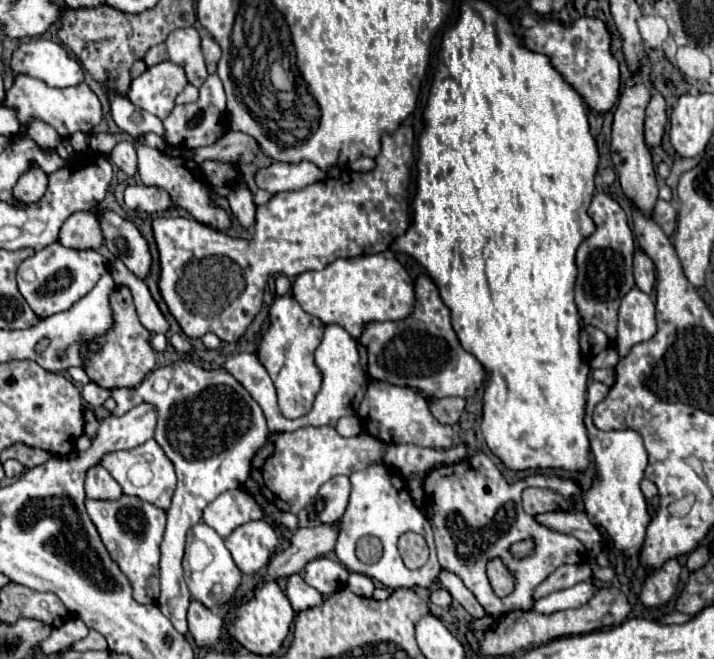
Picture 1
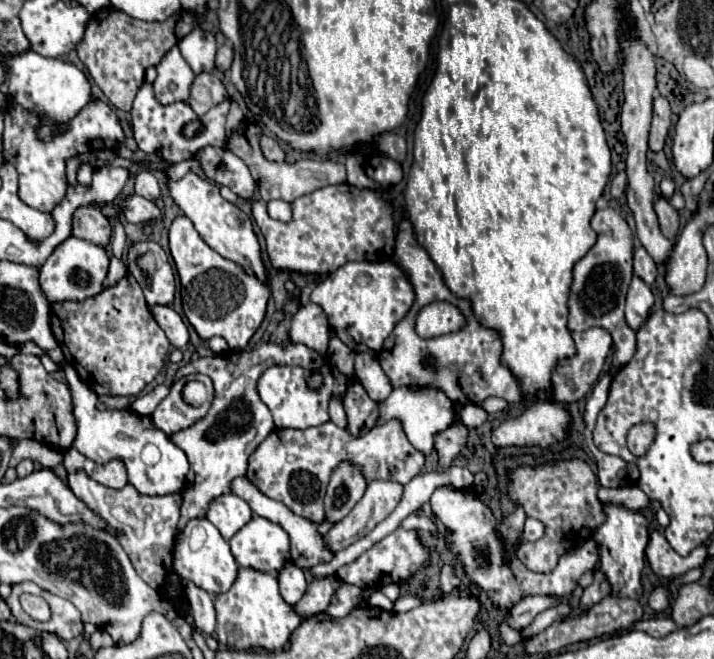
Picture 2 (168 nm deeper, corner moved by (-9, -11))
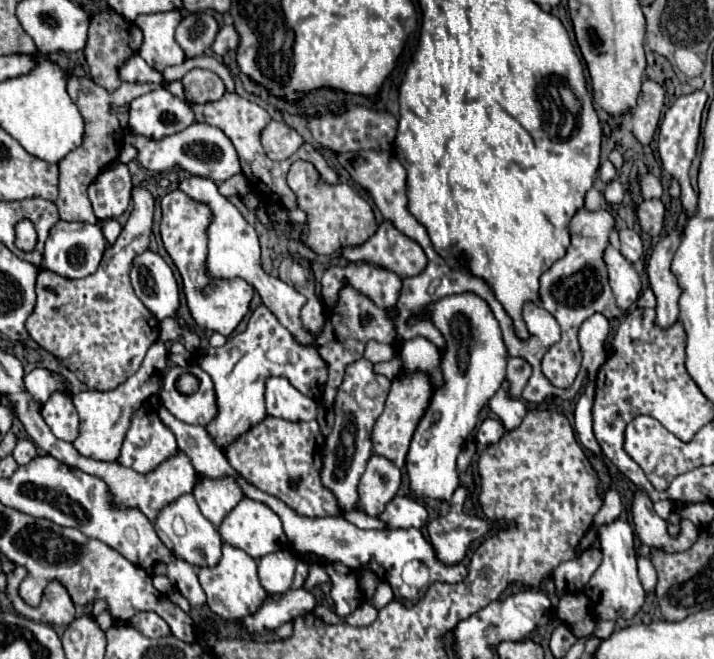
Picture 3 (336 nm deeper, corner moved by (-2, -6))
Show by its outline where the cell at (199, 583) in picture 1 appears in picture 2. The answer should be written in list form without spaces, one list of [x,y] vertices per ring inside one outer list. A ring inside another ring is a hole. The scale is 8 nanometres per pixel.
[[[191,519],[185,525],[183,535],[179,535],[179,541],[175,545],[173,569],[183,579],[191,579],[195,585],[199,585],[201,589],[205,589],[213,595],[227,591],[237,577],[237,563],[235,563],[235,557],[231,555],[229,543],[221,537],[219,529],[207,519]],[[193,543],[197,543],[197,545],[193,545]]]

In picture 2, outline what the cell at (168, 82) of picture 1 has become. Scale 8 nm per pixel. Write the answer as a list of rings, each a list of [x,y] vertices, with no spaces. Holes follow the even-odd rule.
[[[177,45],[163,55],[163,59],[155,65],[155,69],[157,69],[157,79],[153,83],[153,89],[155,89],[155,97],[161,103],[167,105],[167,103],[189,99],[189,87],[195,79],[195,73],[181,57]]]

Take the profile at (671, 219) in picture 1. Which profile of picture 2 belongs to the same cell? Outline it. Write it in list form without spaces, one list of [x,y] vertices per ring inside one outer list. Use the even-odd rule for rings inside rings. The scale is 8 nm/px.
[[[659,199],[655,201],[653,205],[655,213],[657,213],[657,219],[659,219],[659,225],[661,225],[661,233],[673,241],[675,235],[677,235],[677,229],[679,229],[679,213],[671,207],[671,203],[667,199]]]

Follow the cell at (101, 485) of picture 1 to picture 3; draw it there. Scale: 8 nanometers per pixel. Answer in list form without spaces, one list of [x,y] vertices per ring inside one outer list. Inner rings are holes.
[[[158,340],[154,346],[150,346],[140,370],[130,376],[126,382],[122,382],[118,388],[108,390],[108,392],[80,392],[74,394],[74,406],[80,414],[80,436],[74,442],[74,448],[86,456],[86,458],[94,458],[94,460],[102,460],[102,462],[116,462],[120,456],[120,448],[124,442],[124,434],[128,430],[130,418],[134,414],[134,410],[138,406],[142,406],[152,394],[158,392],[158,384],[162,378],[162,372],[166,368],[166,358],[168,358],[168,350],[166,346]]]

